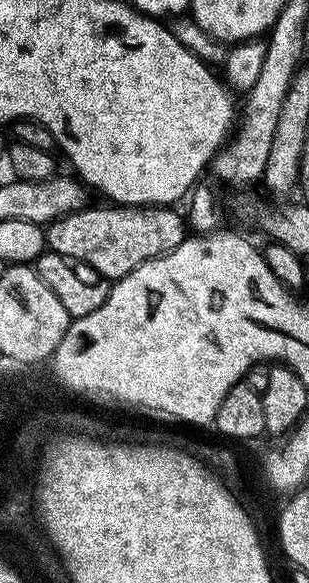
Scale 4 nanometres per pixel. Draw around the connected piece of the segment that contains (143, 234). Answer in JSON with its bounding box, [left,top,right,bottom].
[46,204,186,280]

